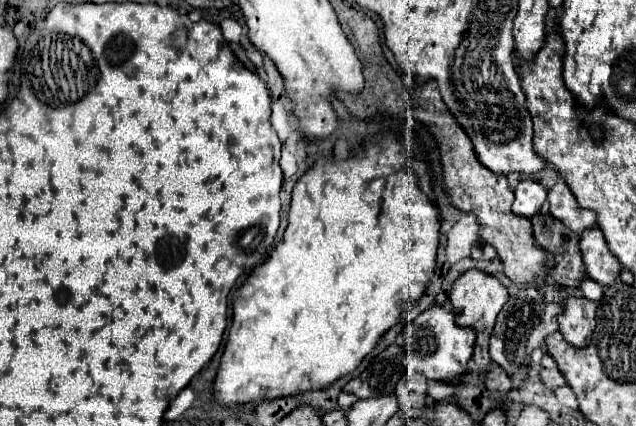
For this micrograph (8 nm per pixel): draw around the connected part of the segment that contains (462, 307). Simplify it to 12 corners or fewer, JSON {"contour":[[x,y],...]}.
{"contour":[[481,270],[449,294],[455,322],[477,334],[473,362],[491,366],[489,338],[507,288]]}

